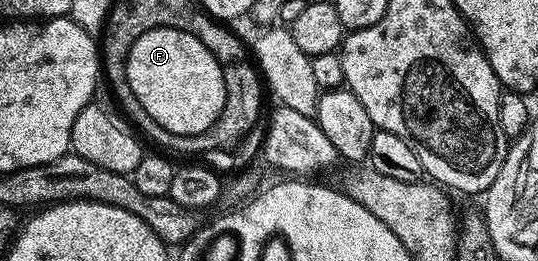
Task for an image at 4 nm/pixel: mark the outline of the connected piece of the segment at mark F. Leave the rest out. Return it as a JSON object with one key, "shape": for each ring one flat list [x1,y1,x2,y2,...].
{"shape":[[157,27,148,29,131,45,127,53,125,83,135,93,136,100,147,111,152,120,157,121,164,129,173,134,202,134,216,125,220,111,224,109,224,66,199,41,199,37,191,37,191,33,183,33,179,29]]}

